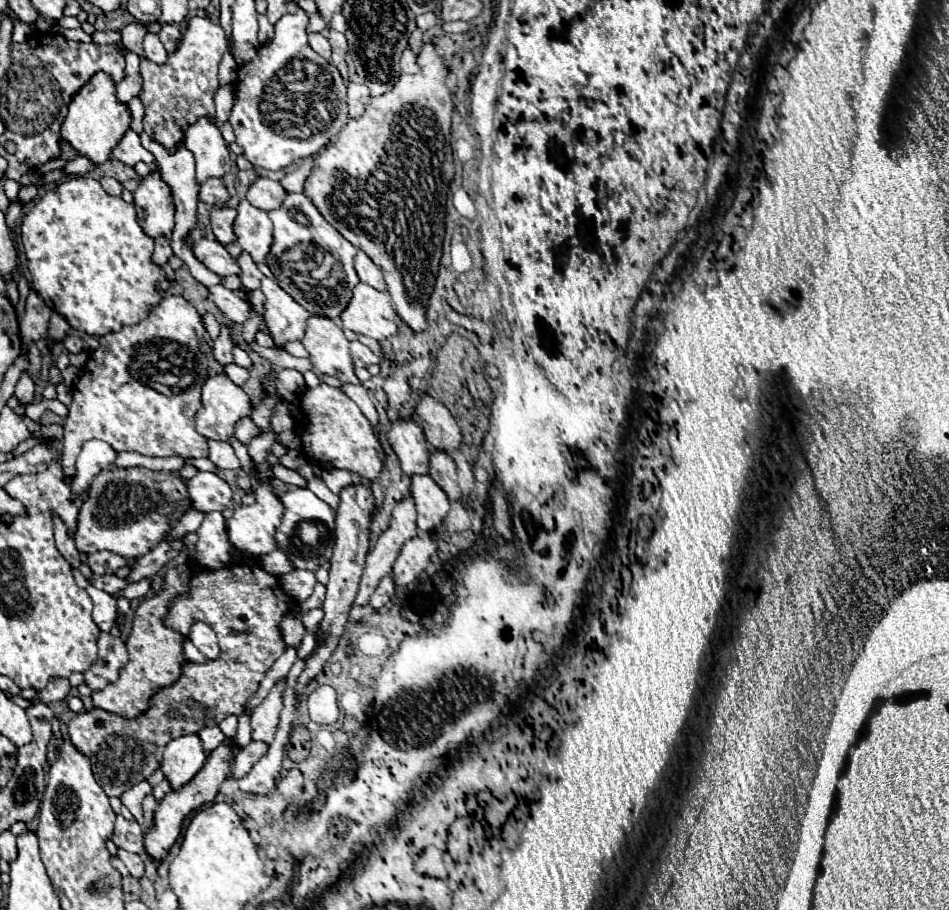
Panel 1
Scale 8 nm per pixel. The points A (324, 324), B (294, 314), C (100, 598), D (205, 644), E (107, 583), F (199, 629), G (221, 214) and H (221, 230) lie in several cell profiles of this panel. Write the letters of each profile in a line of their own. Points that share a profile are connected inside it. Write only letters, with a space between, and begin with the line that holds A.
A
B
C
D F
E
G H

